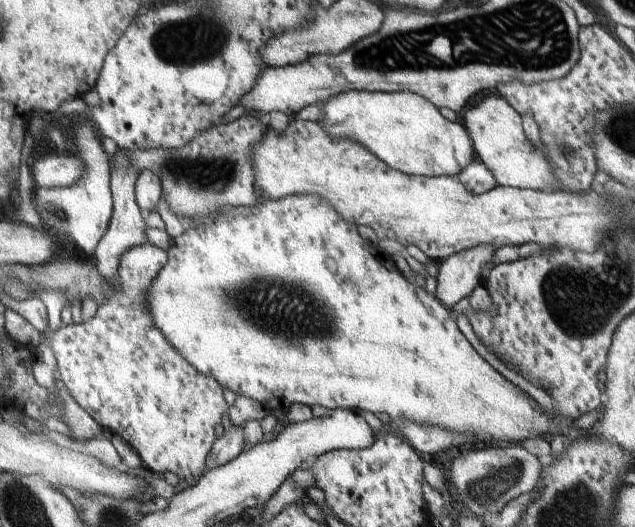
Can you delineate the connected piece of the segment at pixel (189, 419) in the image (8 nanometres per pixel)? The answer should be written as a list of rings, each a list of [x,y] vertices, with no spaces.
[[[149,242],[128,249],[118,267],[116,293],[99,305],[96,315],[86,323],[42,332],[41,343],[48,344],[54,352],[58,361],[57,379],[64,383],[78,405],[88,411],[103,429],[120,435],[140,455],[149,470],[157,474],[172,472],[182,483],[196,484],[205,469],[209,468],[210,453],[216,439],[214,429],[222,421],[222,415],[228,414],[228,405],[224,401],[220,382],[201,373],[184,354],[176,350],[158,329],[154,315],[150,313],[149,293],[158,273],[168,262],[167,251]]]

